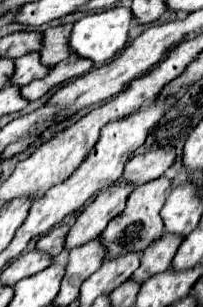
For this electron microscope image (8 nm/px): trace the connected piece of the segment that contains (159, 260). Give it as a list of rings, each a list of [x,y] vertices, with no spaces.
[[[166,233],[158,241],[154,241],[150,247],[146,247],[146,251],[142,253],[140,267],[134,271],[134,275],[130,279],[144,283],[148,277],[152,277],[160,271],[166,271],[174,259],[176,249],[182,243],[182,239],[184,237],[180,237],[180,235]]]

